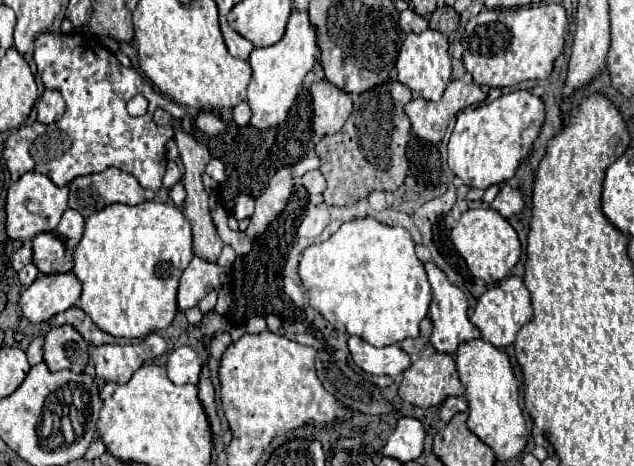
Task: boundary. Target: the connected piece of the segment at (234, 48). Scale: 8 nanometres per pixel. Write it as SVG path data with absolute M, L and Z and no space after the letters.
M220 19L220 27L222 27L222 35L224 35L224 41L226 41L226 47L228 47L230 55L234 55L238 59L248 59L250 53L252 53L252 49L254 49L254 45L248 39L244 39L242 35L238 35L226 23L226 19Z

